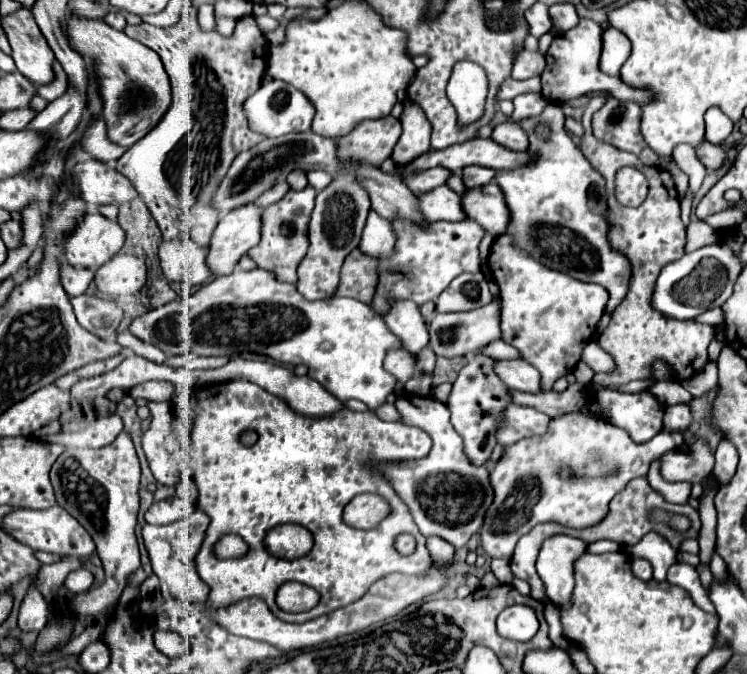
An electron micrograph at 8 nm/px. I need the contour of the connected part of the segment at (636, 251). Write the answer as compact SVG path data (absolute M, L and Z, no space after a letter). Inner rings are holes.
M606 95L594 96L588 102L588 106L584 108L584 114L582 114L584 136L580 138L580 152L606 178L606 192L608 192L608 218L606 218L606 222L610 224L612 230L616 228L616 242L612 242L612 246L630 260L632 276L630 276L630 288L628 288L626 298L616 306L610 324L606 326L606 330L598 338L600 348L606 350L616 360L616 372L614 374L596 374L592 378L592 382L596 382L604 388L614 388L614 386L628 384L632 380L650 378L648 368L658 358L672 366L678 380L690 378L692 374L698 374L704 368L704 364L708 362L706 350L708 350L708 344L716 336L716 328L706 326L706 324L696 324L696 322L680 322L680 320L664 318L656 310L652 310L652 306L650 306L652 286L656 284L660 270L668 262L674 262L676 258L684 256L686 226L680 218L678 192L674 190L672 178L664 170L644 168L634 154L622 152L622 150L618 150L610 144L604 144L592 136L590 118L594 114L594 110L601 108L605 102ZM622 166L642 168L642 172L648 180L648 186L650 186L648 198L638 208L620 206L614 198L614 174Z

